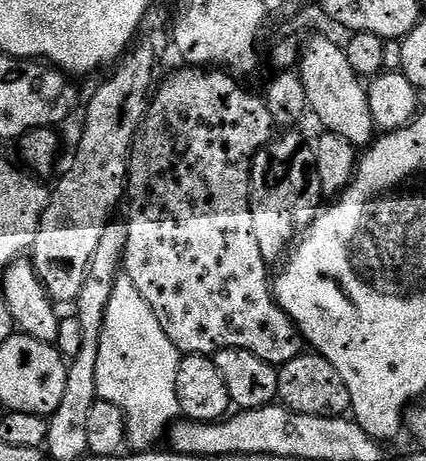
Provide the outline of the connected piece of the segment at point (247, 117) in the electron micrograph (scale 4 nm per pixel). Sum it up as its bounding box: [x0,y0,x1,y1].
[124,67,304,367]

